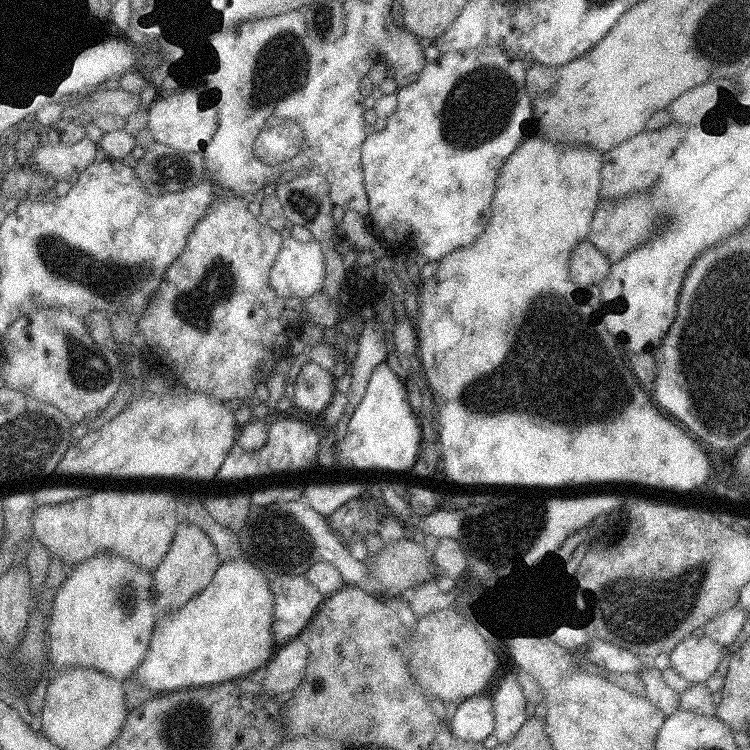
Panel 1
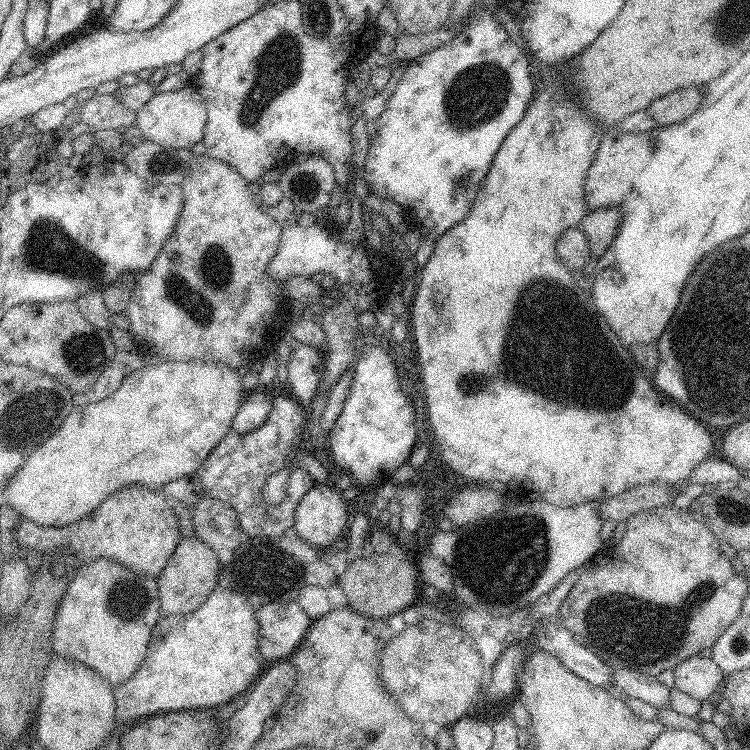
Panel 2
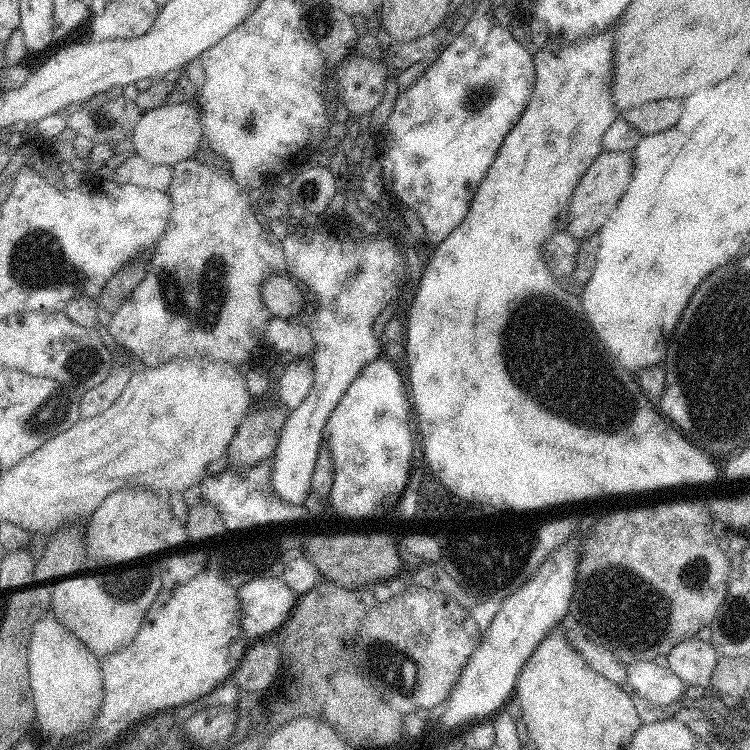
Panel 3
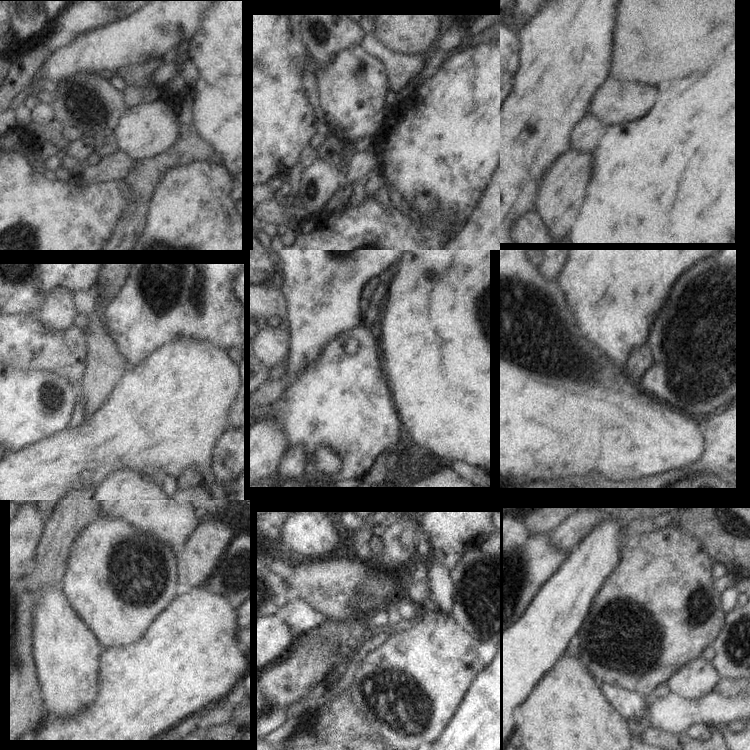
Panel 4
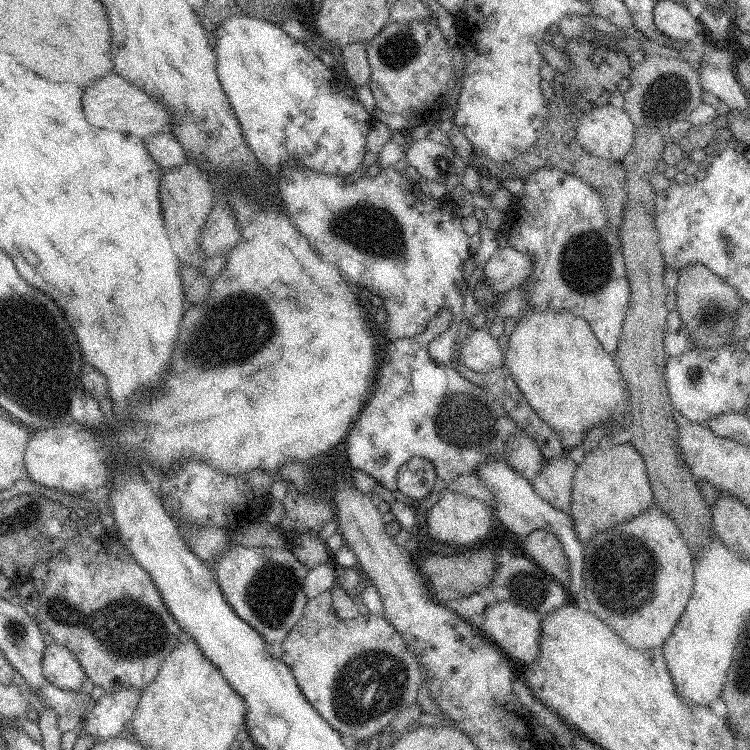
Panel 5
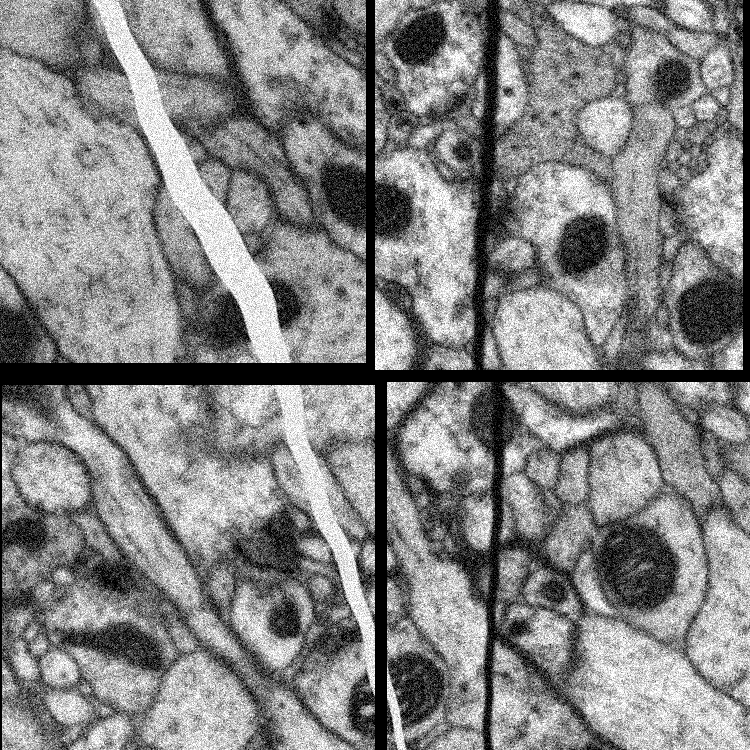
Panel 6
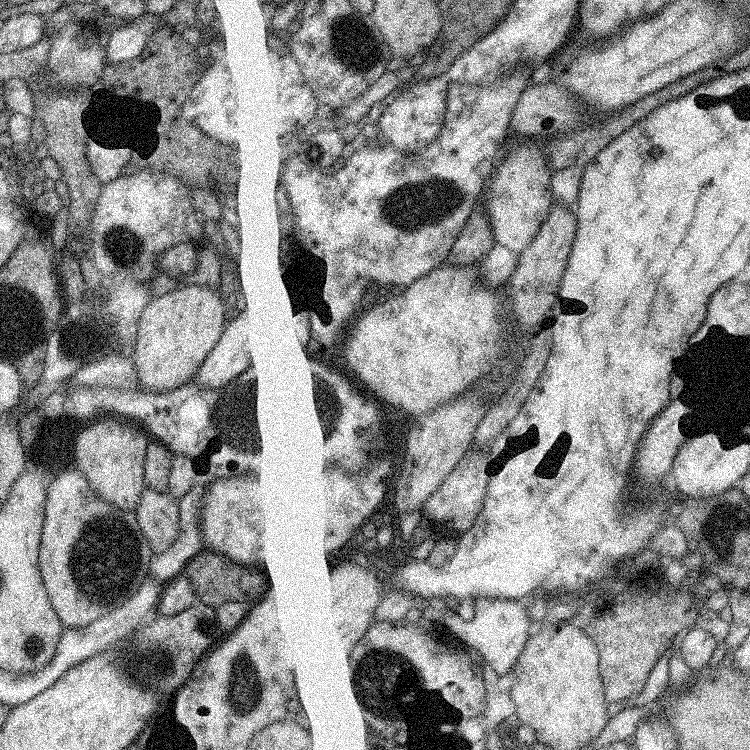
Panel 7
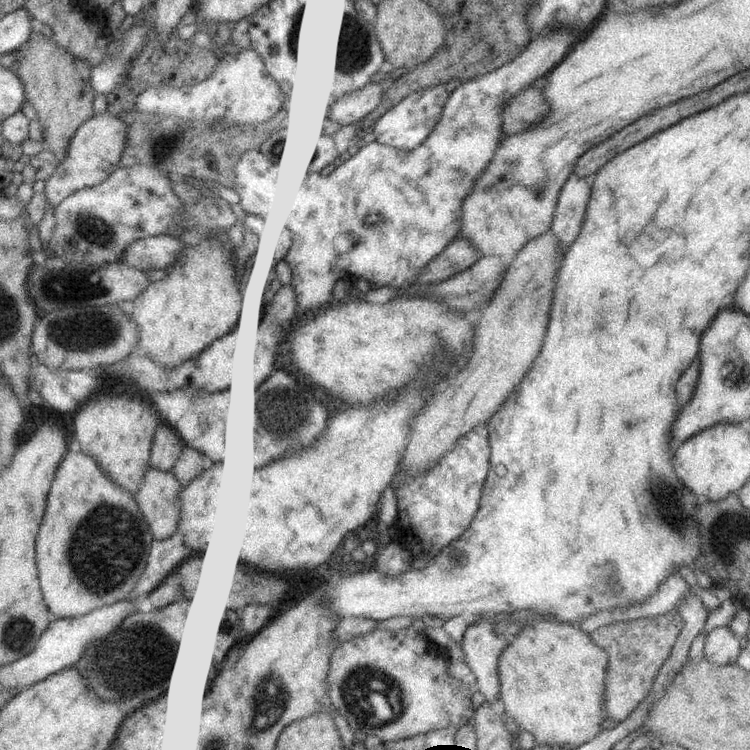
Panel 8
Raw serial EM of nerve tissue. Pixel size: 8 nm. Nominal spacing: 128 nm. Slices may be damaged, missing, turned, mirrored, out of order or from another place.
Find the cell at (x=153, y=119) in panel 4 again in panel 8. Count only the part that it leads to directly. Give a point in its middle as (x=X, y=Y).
(x=96, y=150)

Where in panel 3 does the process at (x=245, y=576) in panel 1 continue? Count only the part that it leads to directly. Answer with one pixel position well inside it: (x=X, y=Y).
(x=192, y=640)

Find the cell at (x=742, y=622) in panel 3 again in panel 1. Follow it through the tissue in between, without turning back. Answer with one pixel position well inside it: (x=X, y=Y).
(x=728, y=627)

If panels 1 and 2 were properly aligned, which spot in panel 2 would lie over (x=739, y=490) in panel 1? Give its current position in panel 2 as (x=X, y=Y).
(x=740, y=462)

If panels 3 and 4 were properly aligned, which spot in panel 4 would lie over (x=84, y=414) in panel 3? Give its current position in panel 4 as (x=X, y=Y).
(x=76, y=416)

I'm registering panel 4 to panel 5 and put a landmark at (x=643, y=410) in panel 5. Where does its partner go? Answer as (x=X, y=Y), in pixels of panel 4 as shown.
(x=100, y=423)

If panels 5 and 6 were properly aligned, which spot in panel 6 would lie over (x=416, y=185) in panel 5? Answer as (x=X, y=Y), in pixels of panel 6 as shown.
(x=433, y=178)

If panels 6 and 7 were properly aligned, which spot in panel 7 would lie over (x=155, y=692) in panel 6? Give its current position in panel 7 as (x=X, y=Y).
(x=606, y=676)

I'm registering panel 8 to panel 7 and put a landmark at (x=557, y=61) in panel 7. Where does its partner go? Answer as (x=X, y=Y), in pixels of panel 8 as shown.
(x=567, y=68)

